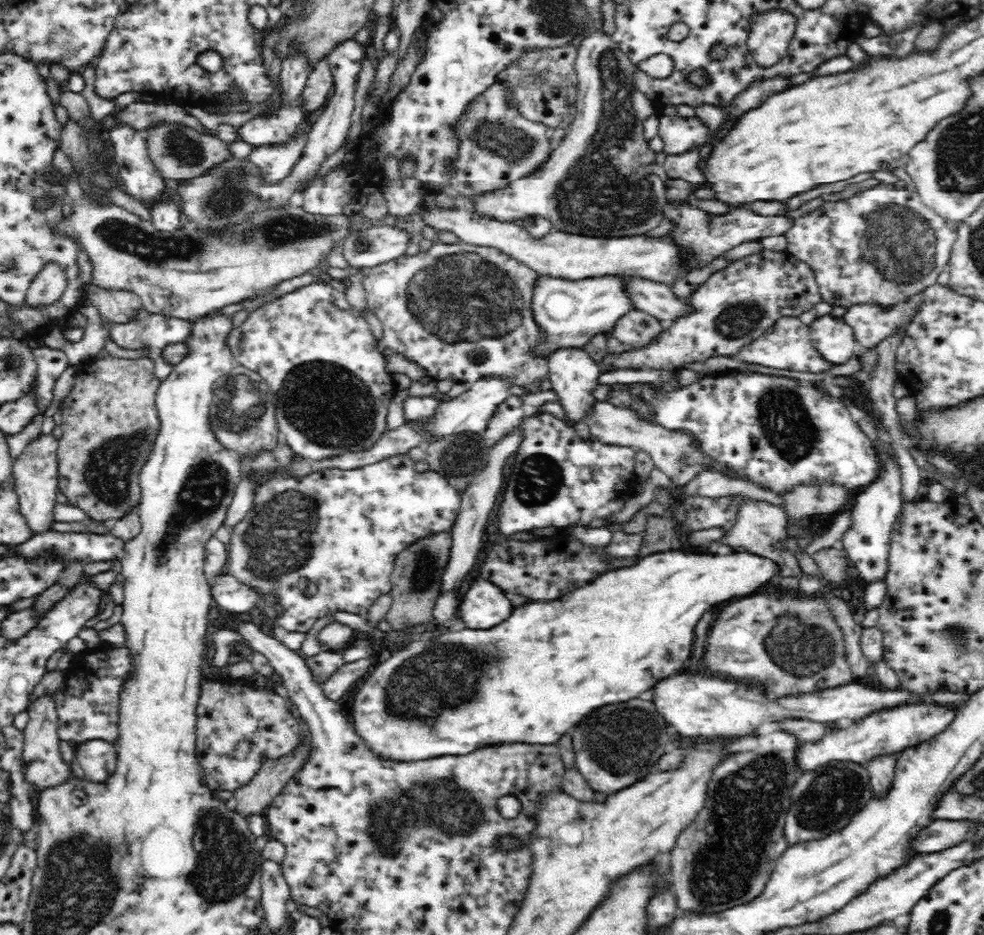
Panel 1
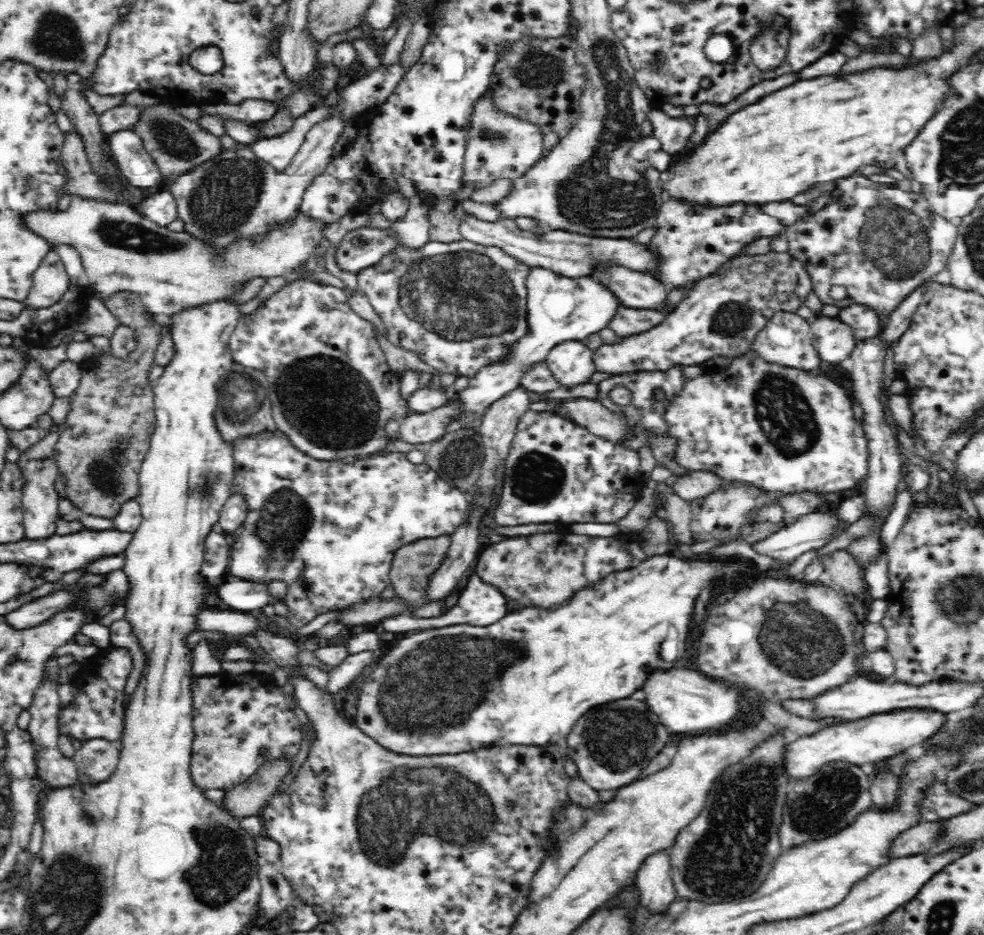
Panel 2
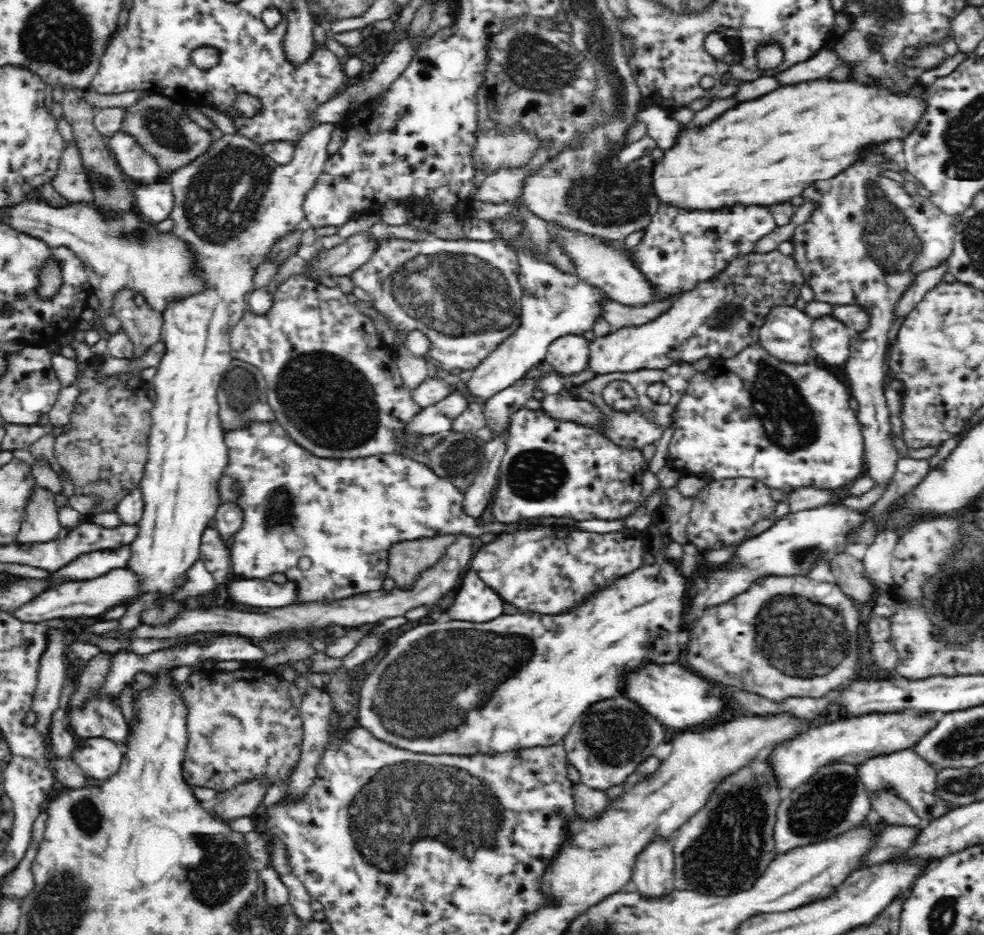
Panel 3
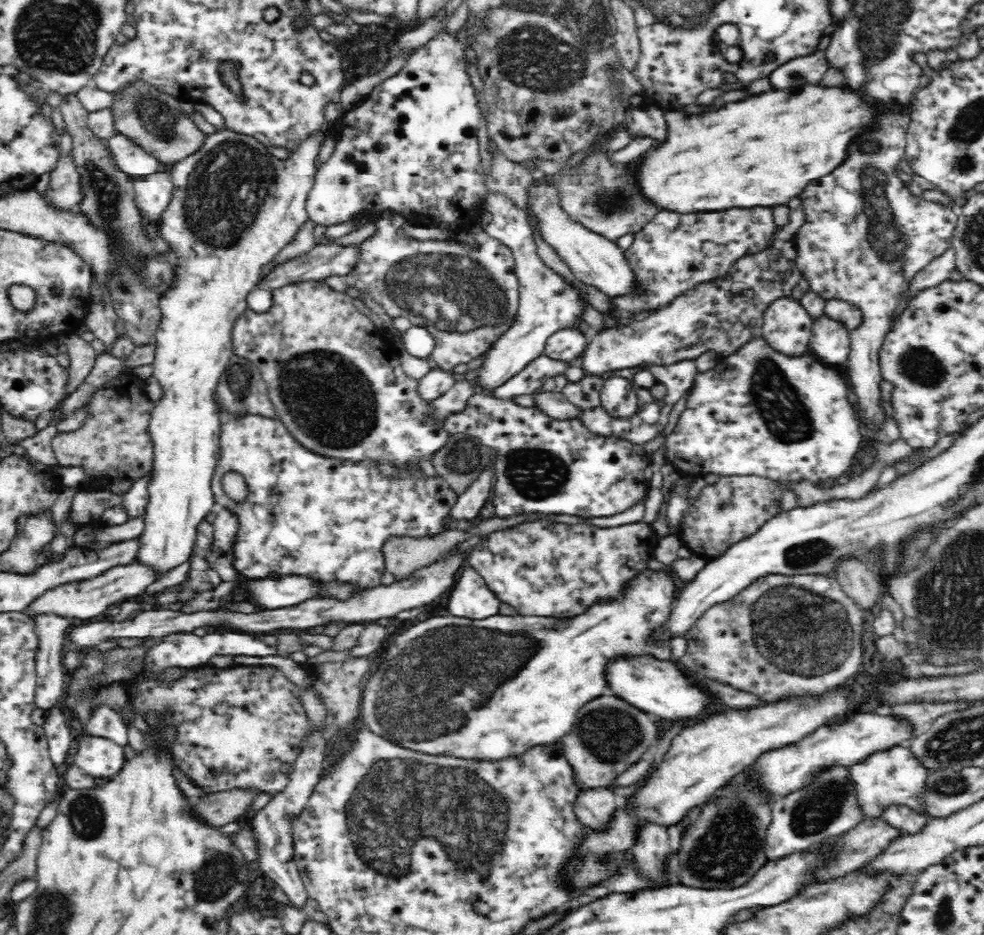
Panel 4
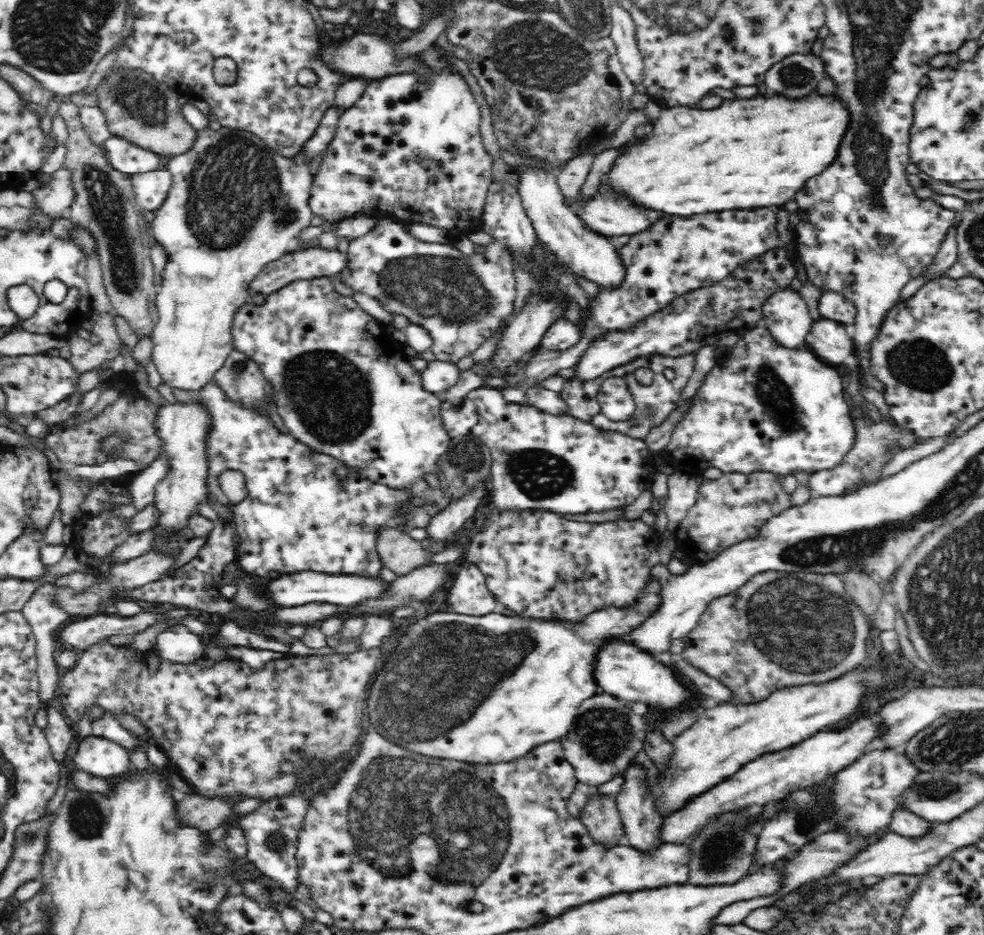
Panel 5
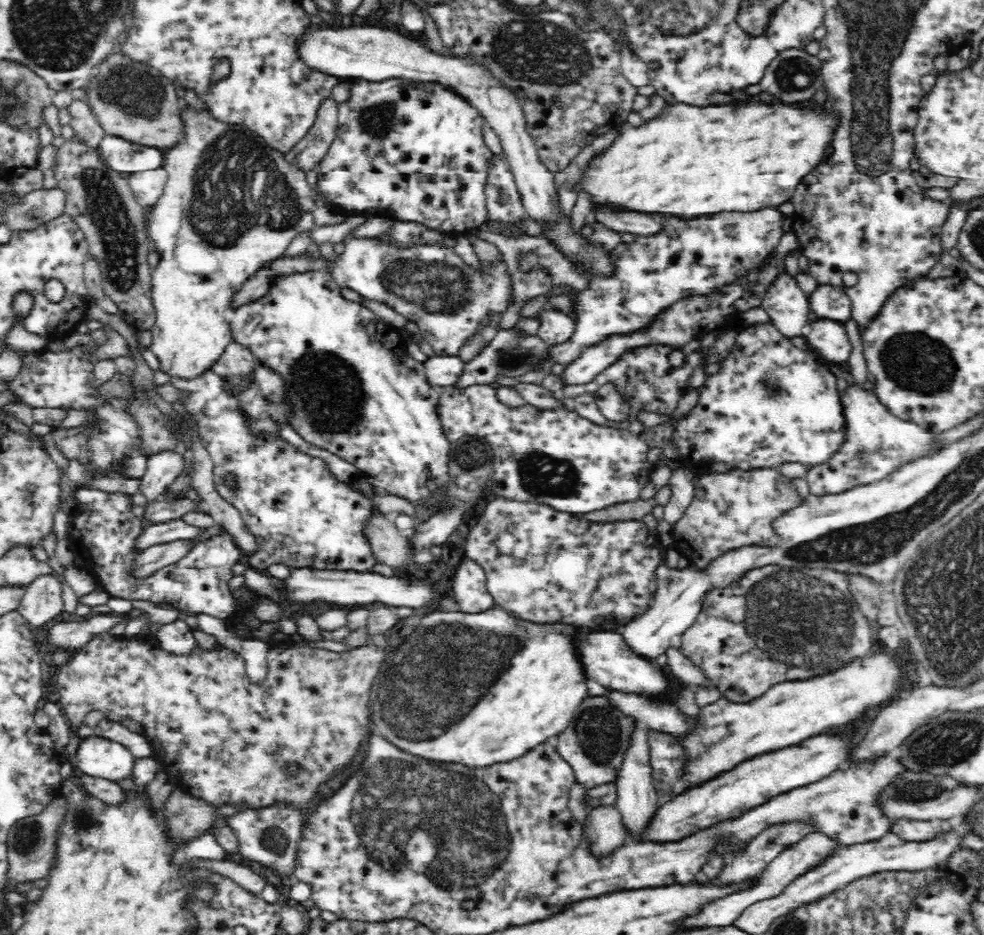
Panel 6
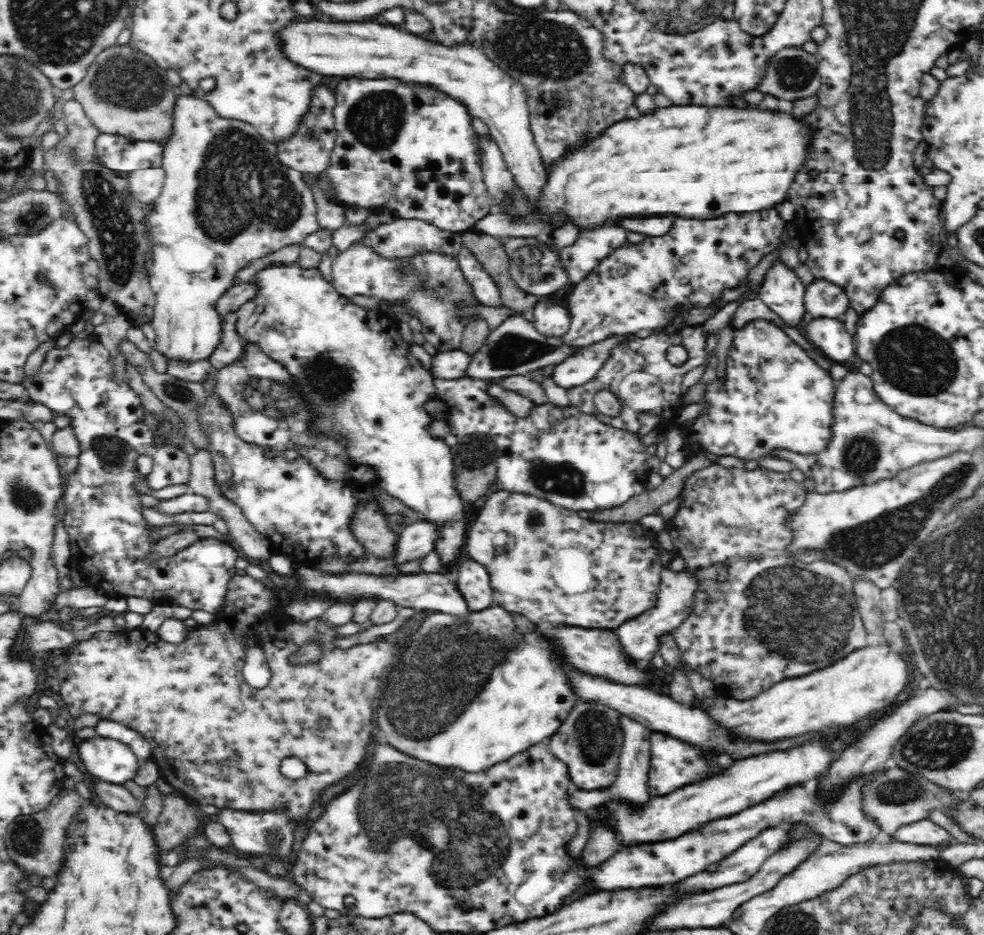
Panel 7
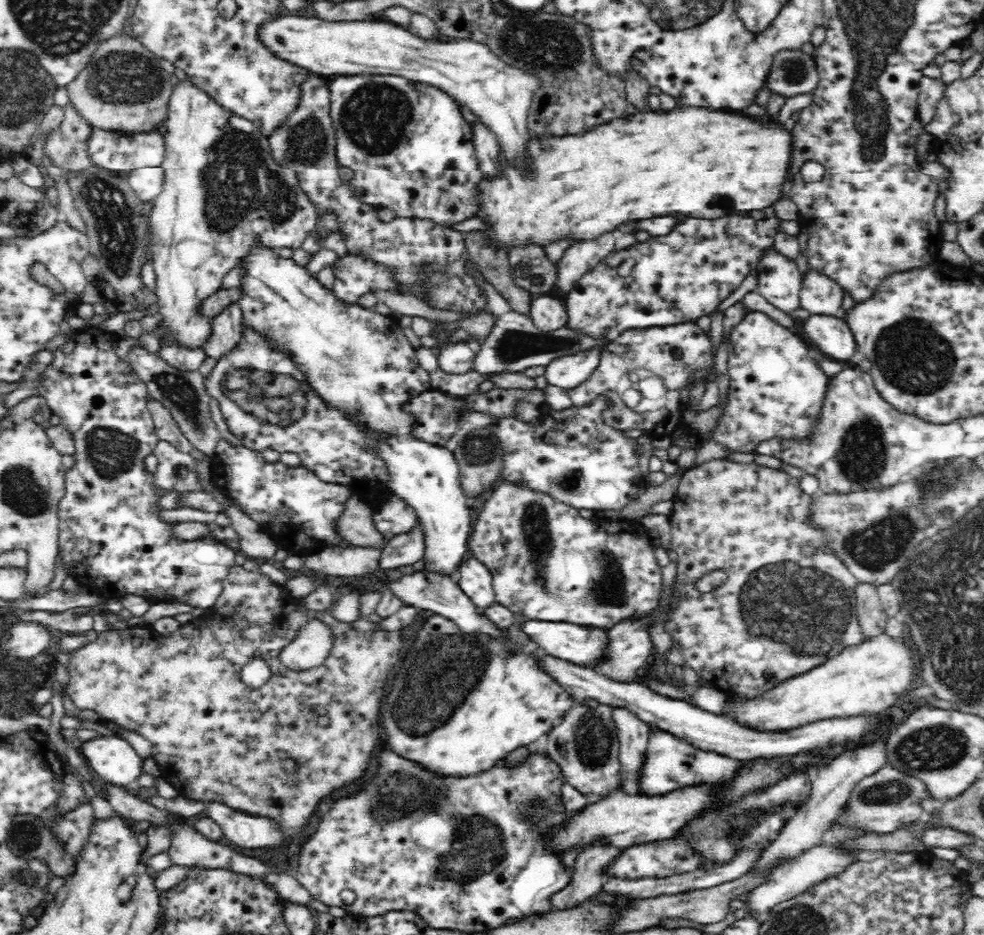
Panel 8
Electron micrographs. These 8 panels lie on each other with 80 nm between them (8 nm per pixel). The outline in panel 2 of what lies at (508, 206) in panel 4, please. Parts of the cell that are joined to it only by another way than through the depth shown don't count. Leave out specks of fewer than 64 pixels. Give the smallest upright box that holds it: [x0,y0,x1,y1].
[452,265,620,429]

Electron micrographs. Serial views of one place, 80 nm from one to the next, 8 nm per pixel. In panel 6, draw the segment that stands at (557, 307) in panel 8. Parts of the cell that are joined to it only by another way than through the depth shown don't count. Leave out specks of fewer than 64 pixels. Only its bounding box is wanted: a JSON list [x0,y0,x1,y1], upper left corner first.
[537,308,574,346]

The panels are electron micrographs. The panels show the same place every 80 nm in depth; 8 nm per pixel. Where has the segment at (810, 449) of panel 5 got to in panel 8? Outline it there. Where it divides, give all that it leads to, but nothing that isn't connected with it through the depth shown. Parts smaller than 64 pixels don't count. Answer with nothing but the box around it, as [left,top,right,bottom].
[704,312,828,453]

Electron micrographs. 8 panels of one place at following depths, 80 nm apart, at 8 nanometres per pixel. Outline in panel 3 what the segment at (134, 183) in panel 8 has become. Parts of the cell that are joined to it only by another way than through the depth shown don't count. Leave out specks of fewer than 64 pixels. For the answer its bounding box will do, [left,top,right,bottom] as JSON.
[134,176,174,224]

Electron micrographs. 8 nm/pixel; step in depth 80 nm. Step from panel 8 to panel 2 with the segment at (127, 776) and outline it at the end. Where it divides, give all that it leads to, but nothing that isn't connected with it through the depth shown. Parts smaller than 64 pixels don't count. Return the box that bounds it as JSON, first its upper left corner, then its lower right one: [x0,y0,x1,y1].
[73,739,119,783]

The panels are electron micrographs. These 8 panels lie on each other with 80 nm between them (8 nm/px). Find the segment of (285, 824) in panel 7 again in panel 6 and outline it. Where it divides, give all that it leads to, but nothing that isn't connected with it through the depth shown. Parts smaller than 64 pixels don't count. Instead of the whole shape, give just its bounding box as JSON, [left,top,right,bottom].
[226,804,303,876]

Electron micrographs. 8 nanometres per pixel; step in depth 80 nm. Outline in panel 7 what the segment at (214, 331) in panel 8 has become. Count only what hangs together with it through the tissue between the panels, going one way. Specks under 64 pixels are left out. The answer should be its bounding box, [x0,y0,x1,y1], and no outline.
[209,311,246,369]

